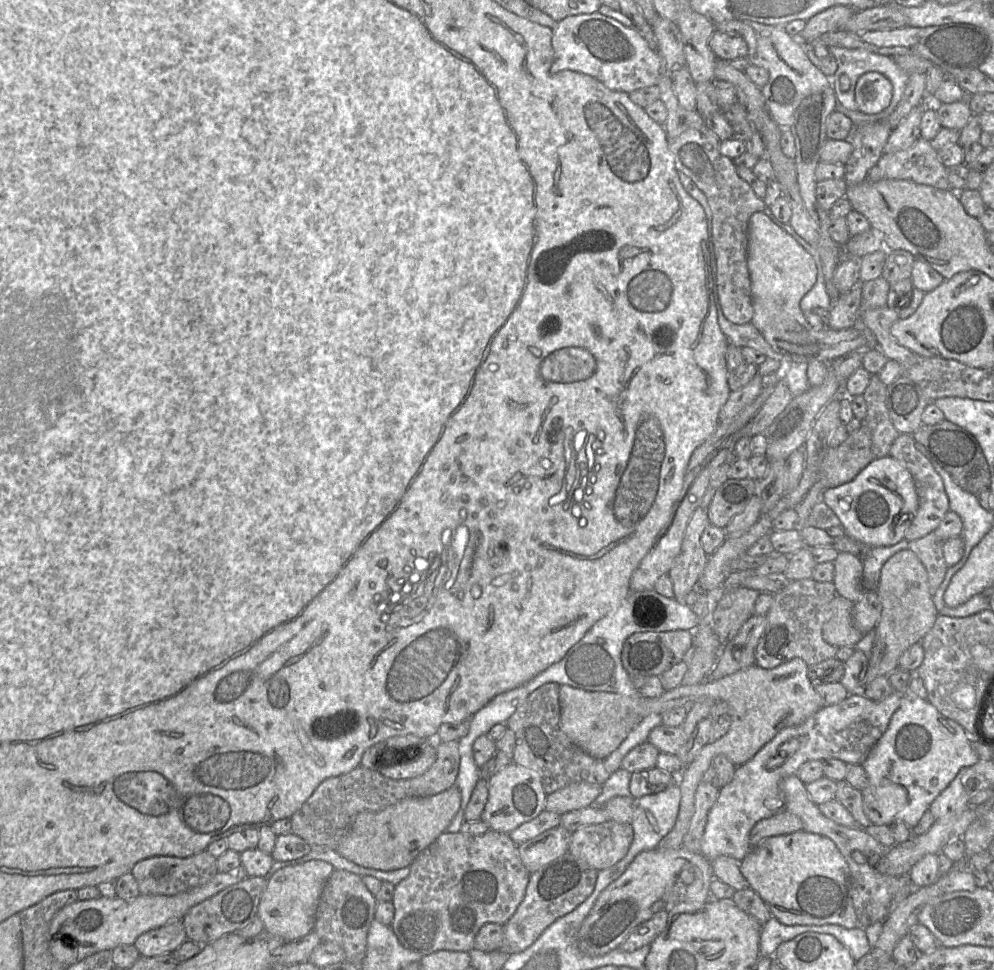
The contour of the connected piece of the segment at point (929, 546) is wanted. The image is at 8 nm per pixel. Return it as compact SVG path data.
M931 532L919 539L909 541L907 547L924 565L928 576L929 592L932 596L943 582L948 568L943 556L943 541L935 532Z

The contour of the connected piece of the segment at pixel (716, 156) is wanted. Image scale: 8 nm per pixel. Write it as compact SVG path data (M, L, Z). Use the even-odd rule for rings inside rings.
M706 125L687 129L670 142L678 172L690 178L705 194L712 212L712 236L716 257L716 283L720 307L727 320L743 325L750 323L753 303L750 274L747 265L748 225L754 213L765 210L763 199L737 173L732 159L719 151L721 141Z

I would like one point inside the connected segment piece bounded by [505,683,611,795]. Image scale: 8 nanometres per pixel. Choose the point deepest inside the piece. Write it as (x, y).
(541, 746)

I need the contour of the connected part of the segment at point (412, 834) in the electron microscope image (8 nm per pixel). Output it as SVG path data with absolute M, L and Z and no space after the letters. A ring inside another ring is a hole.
M453 785L432 796L402 799L381 811L360 812L335 850L347 860L366 868L394 871L408 867L421 851L447 829L460 804L460 790Z

